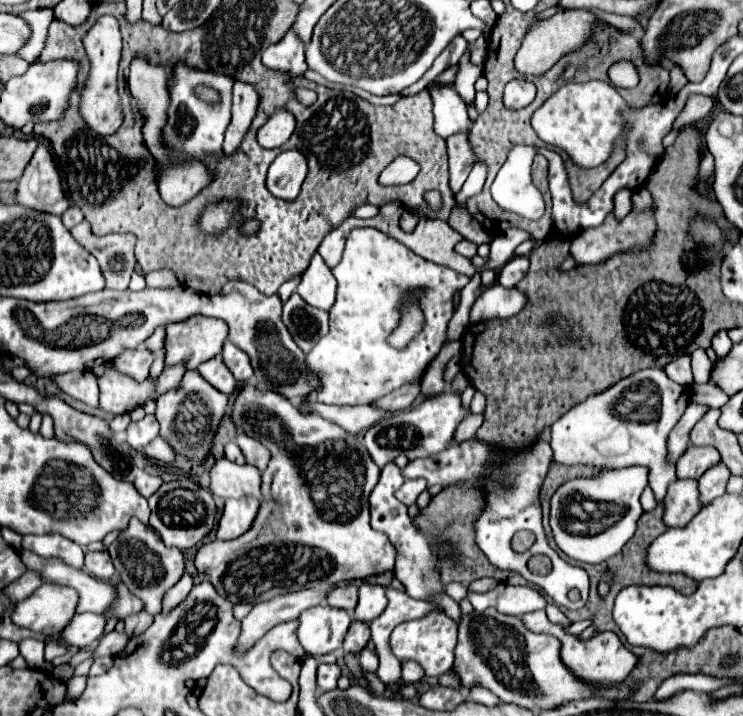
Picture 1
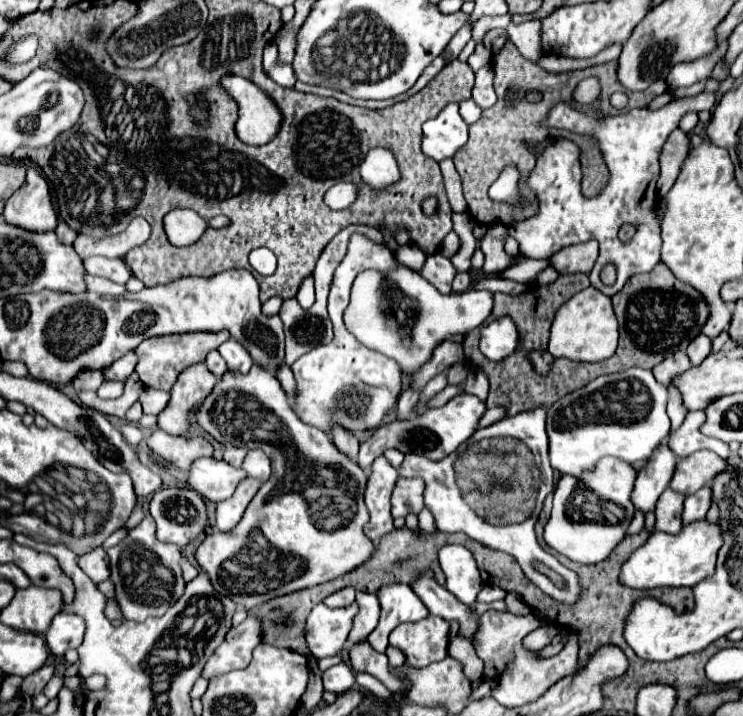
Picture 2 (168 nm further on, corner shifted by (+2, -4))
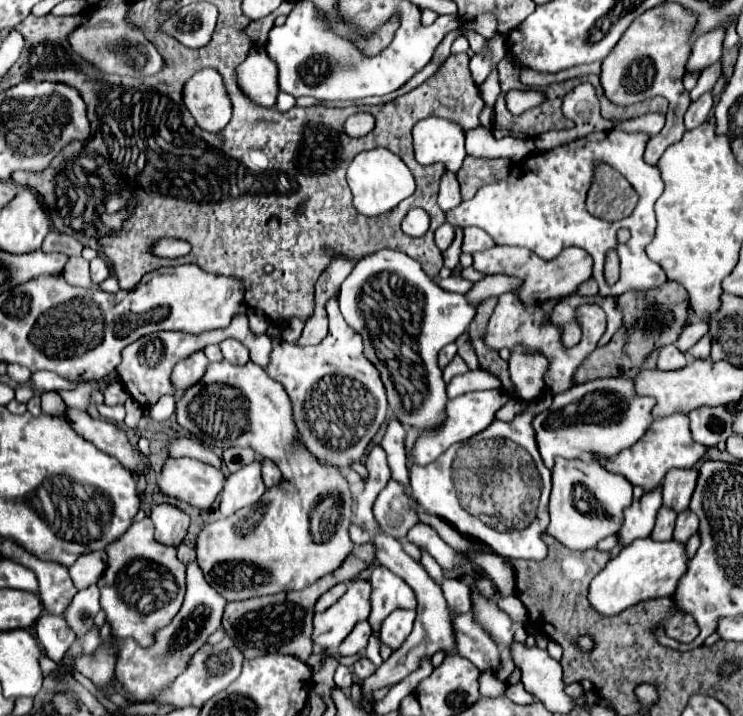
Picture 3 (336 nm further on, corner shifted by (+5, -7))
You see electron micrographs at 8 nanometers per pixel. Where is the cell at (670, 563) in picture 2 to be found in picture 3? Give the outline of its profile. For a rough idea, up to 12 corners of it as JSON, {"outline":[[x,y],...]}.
{"outline":[[638,539],[590,583],[590,605],[616,615],[670,597],[686,545]]}

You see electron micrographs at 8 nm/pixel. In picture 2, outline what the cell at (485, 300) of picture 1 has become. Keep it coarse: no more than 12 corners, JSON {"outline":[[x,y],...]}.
{"outline":[[397,262],[365,270],[345,326],[413,376],[481,326],[487,290],[441,294]]}

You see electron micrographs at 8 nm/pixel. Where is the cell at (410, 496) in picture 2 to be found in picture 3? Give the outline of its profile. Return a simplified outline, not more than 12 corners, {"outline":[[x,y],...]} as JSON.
{"outline":[[394,479],[378,495],[382,533],[404,541],[420,521],[418,505]]}

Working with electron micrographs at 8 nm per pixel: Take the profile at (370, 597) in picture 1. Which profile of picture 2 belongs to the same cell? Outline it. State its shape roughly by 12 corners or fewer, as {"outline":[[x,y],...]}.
{"outline":[[357,592],[359,612],[349,644],[365,640],[379,622],[375,594]]}

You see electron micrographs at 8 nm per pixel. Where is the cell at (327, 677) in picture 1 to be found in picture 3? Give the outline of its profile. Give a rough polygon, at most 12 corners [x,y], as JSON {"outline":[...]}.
{"outline":[[338,665],[334,683],[344,691],[352,685],[352,669]]}

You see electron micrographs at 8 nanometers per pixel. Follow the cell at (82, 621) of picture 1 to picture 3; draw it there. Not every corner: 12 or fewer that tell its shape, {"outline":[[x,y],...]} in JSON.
{"outline":[[40,615],[34,625],[44,653],[64,661],[76,635],[62,615]]}

